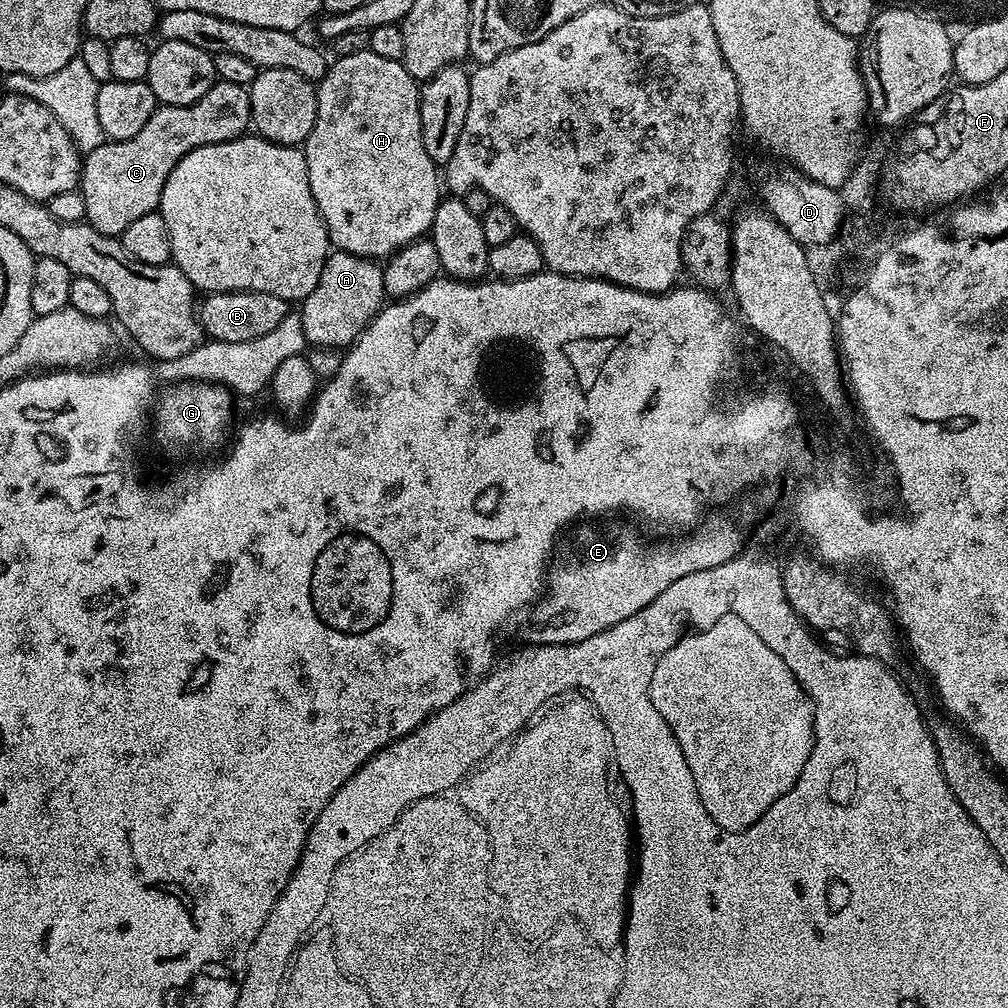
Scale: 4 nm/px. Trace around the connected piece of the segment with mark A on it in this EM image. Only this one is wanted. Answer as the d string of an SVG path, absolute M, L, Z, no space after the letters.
M329 251L328 260L322 266L322 278L318 278L318 286L314 286L314 290L298 308L307 343L312 346L317 344L320 348L340 348L339 350L351 346L386 303L383 277L384 269L375 260L367 260L365 256L355 256L349 252Z

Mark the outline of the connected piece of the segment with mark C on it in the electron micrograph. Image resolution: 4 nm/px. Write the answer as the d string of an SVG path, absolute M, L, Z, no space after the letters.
M225 80L217 82L190 106L158 106L154 114L150 114L150 122L146 122L134 138L106 142L83 157L78 191L86 202L84 220L103 236L120 237L130 222L159 209L162 186L166 186L170 170L174 170L190 150L245 135L251 118L249 89Z

